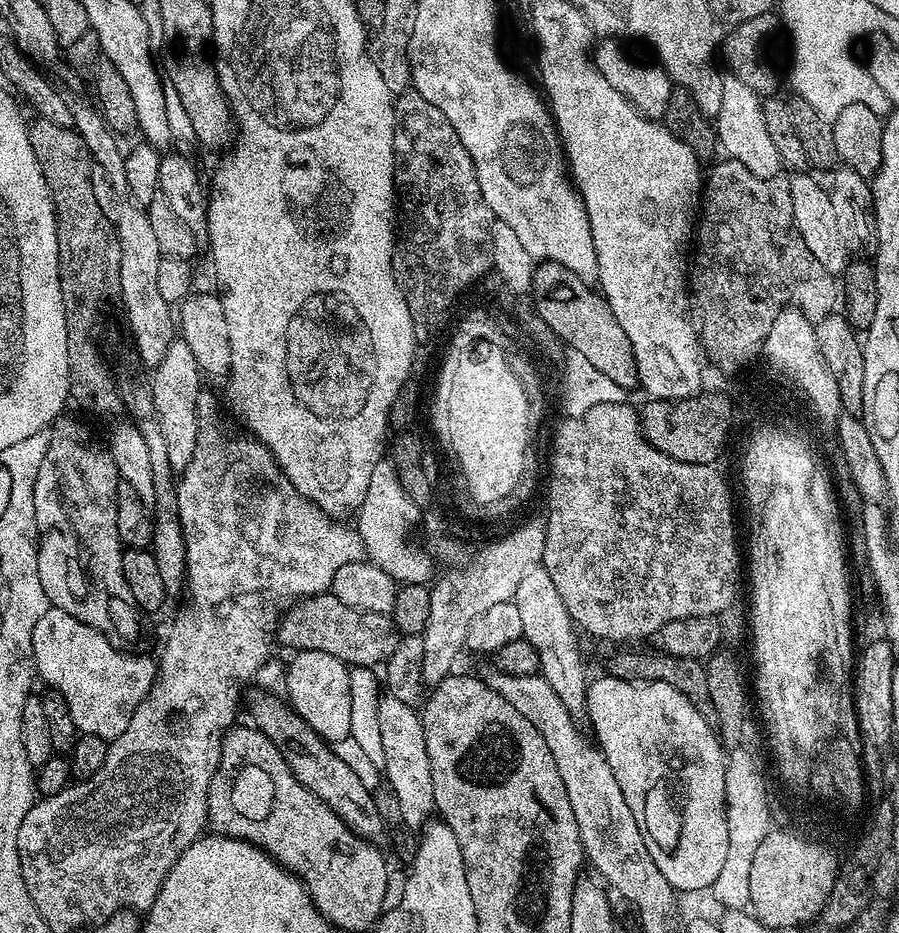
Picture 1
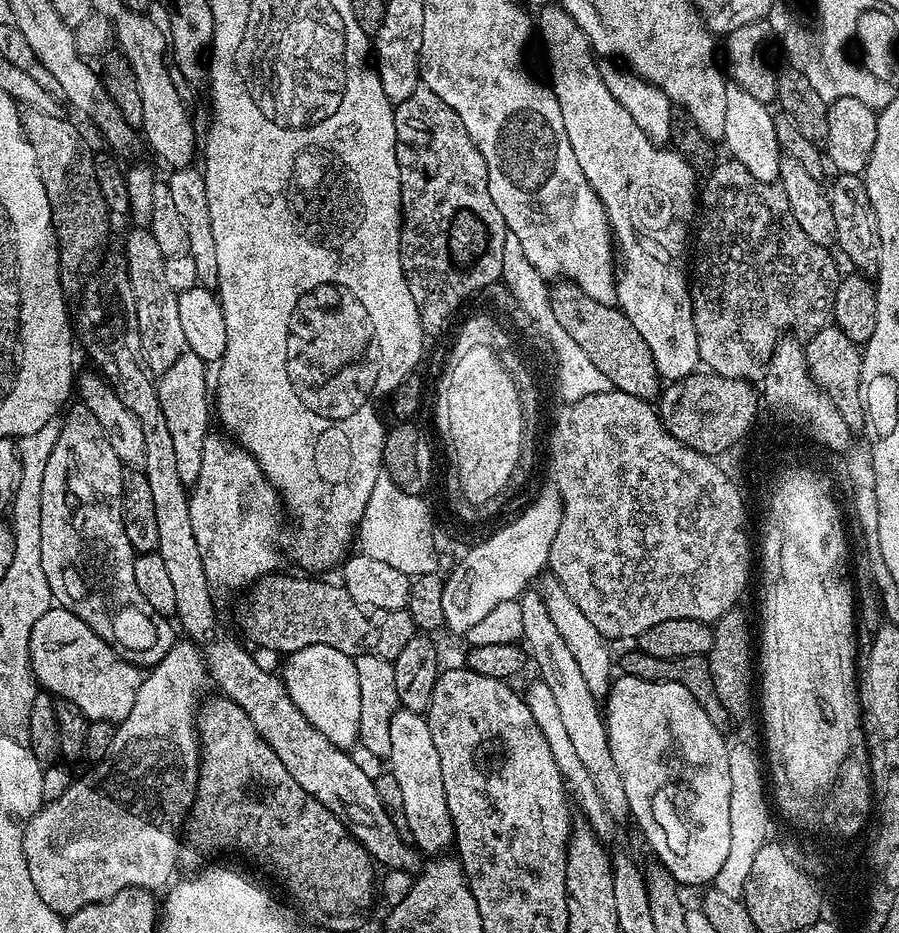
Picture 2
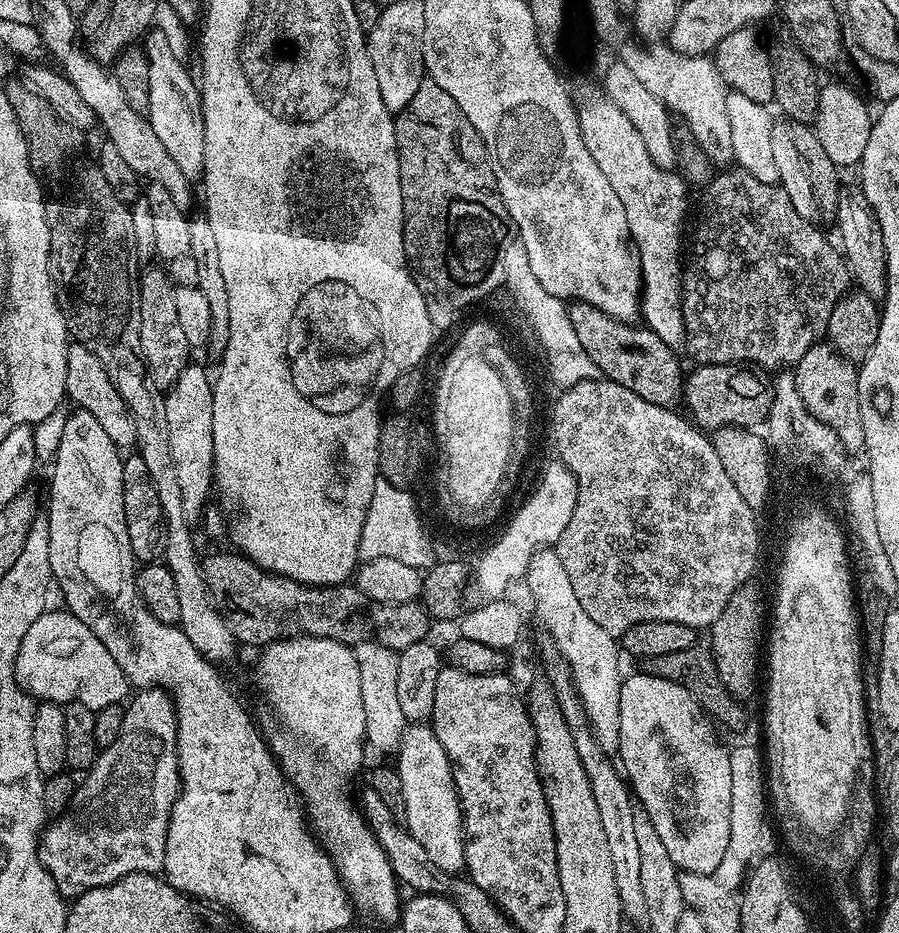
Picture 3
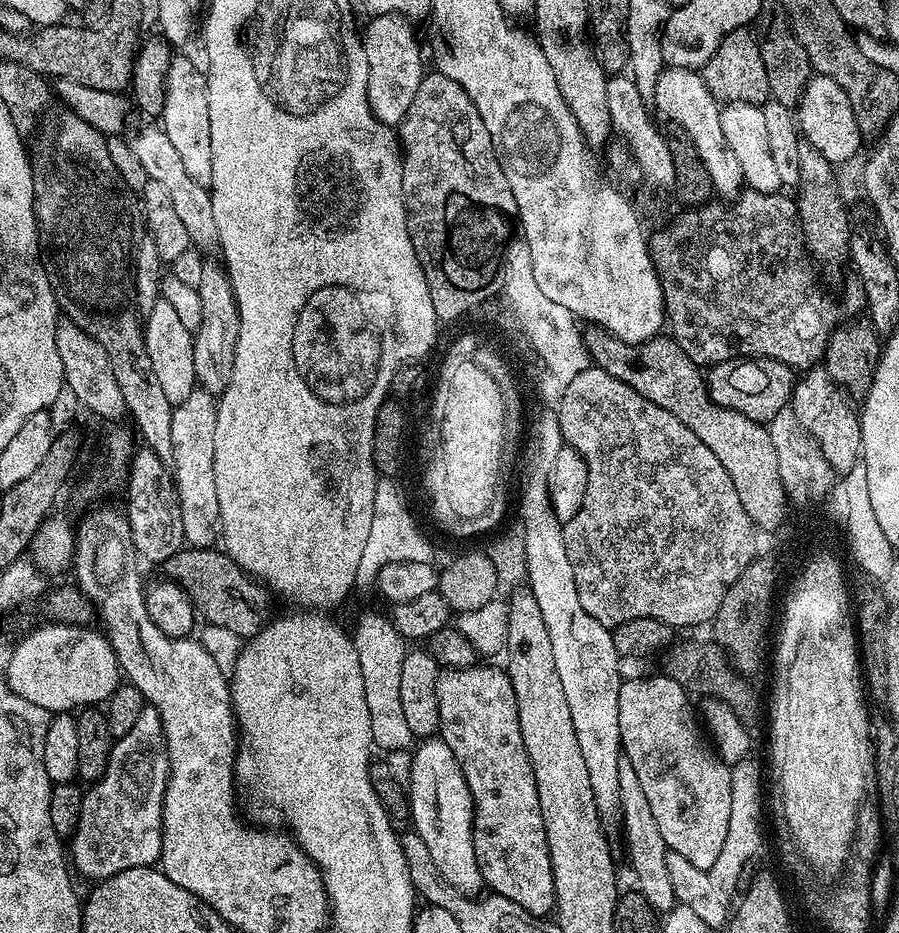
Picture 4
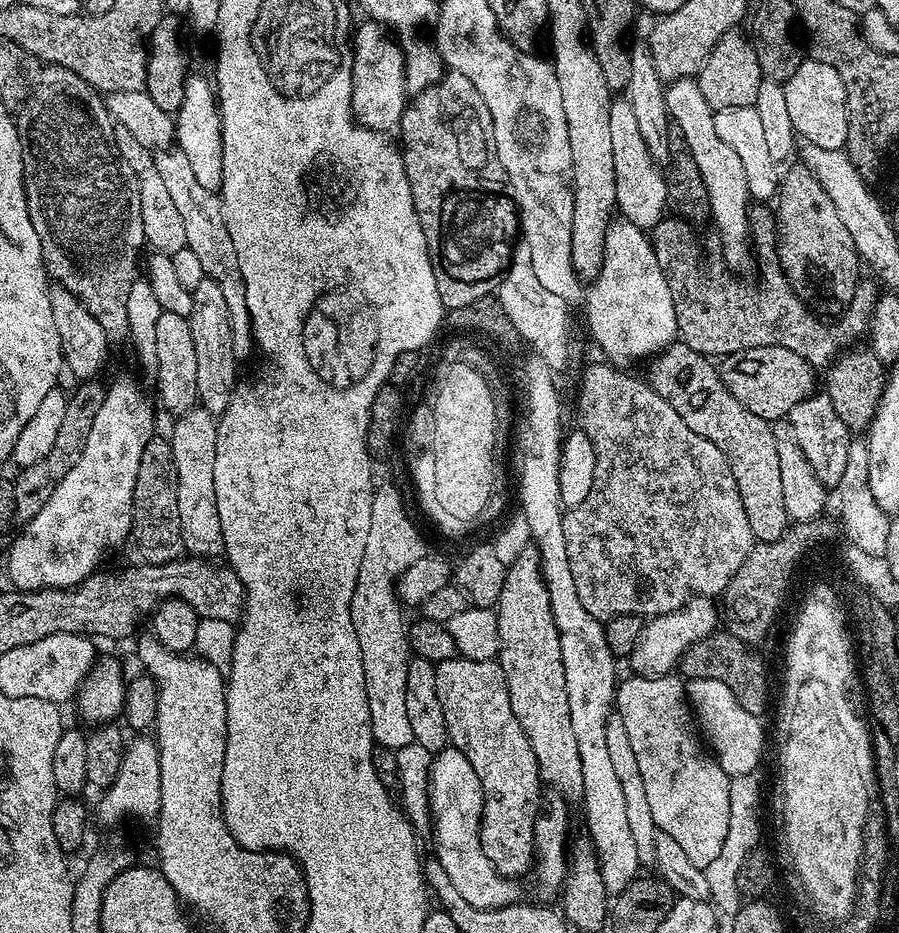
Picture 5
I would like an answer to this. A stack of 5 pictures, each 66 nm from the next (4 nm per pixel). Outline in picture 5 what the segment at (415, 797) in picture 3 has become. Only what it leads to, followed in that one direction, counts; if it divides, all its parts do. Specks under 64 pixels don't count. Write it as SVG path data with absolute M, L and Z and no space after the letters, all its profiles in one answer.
M445 746L432 758L428 775L428 805L432 807L432 835L430 843L436 847L434 858L446 870L450 886L475 908L505 908L521 899L515 879L500 876L486 858L480 841L480 819L484 809L484 795L474 766L466 762L462 750Z

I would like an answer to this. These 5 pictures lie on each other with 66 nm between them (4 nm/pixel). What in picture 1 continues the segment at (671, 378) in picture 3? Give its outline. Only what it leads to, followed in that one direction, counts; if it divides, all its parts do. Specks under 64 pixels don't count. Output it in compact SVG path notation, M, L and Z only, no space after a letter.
M540 262L536 264L536 272L532 275L530 298L538 298L535 315L546 316L543 327L554 326L554 330L558 330L557 338L560 342L571 340L569 346L574 346L578 354L583 354L601 374L618 382L618 386L626 390L637 387L636 359L630 338L626 338L626 330L618 326L618 318L614 318L610 306L593 285L578 278L574 270L566 270L566 266Z

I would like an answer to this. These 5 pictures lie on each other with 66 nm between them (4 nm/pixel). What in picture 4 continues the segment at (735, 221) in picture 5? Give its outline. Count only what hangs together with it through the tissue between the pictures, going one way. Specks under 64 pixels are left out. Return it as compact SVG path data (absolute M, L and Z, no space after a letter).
M665 67L654 86L652 97L655 111L660 111L665 116L665 121L682 126L682 130L690 134L690 142L694 142L698 158L706 162L713 193L720 198L739 196L745 187L742 165L738 163L734 150L730 150L730 142L726 142L726 133L722 130L721 101L706 86L703 75L691 68Z

